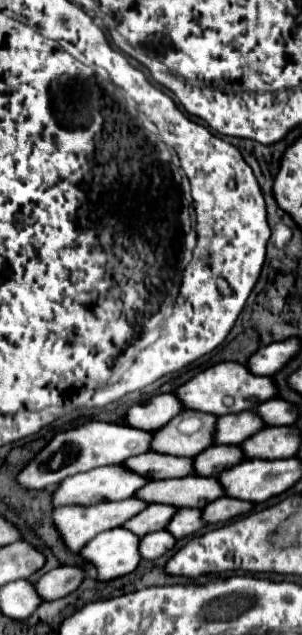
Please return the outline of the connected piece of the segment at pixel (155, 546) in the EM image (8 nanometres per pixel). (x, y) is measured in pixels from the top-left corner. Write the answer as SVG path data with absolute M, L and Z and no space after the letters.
M165 530L151 532L139 540L139 554L143 560L155 560L163 556L169 548L173 548L173 544L175 544L175 538Z

